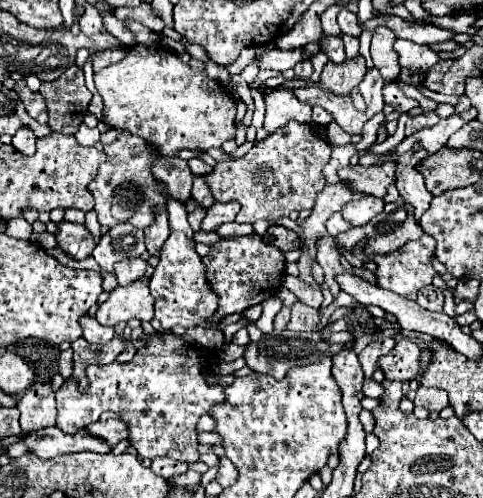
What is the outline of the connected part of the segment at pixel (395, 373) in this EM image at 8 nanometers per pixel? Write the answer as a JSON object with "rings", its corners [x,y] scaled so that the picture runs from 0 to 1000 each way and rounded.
{"rings":[[[832,679],[783,731],[795,743],[799,763],[853,763],[870,751],[870,695],[845,679]]]}

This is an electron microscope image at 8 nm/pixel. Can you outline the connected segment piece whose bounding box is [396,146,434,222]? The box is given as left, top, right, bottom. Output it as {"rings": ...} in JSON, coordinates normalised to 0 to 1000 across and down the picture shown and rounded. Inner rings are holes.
{"rings":[[[857,293],[857,301],[845,301],[820,325],[820,333],[824,333],[824,365],[820,365],[820,378],[824,378],[828,394],[832,394],[832,402],[857,414],[857,438],[861,438],[861,446],[874,438],[874,430],[890,414],[890,402],[899,398],[882,382],[874,349],[865,349],[857,341],[857,333],[865,329],[865,321],[874,321],[874,317],[882,317],[882,305],[870,293]]]}

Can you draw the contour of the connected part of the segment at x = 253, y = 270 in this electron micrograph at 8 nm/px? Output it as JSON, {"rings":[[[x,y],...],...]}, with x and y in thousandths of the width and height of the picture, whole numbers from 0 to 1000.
{"rings":[[[518,470],[518,474],[501,474],[484,482],[460,478],[422,514],[422,530],[427,530],[431,566],[443,578],[443,586],[455,594],[455,610],[443,631],[443,639],[451,643],[460,643],[464,635],[480,627],[501,627],[567,594],[588,554],[588,538],[592,538],[588,506],[580,506],[576,498],[559,490],[547,490],[534,470]]]}

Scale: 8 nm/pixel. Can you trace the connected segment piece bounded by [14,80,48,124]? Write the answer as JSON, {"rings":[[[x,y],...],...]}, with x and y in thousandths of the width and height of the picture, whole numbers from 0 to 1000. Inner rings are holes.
{"rings":[[[46,161],[46,165],[33,165],[29,185],[41,193],[41,201],[46,201],[50,213],[54,213],[54,225],[58,225],[66,237],[75,237],[75,241],[87,245],[87,249],[99,245],[95,205],[91,205],[91,197],[87,197],[83,185],[66,185],[66,181],[54,173],[50,161]]]}

